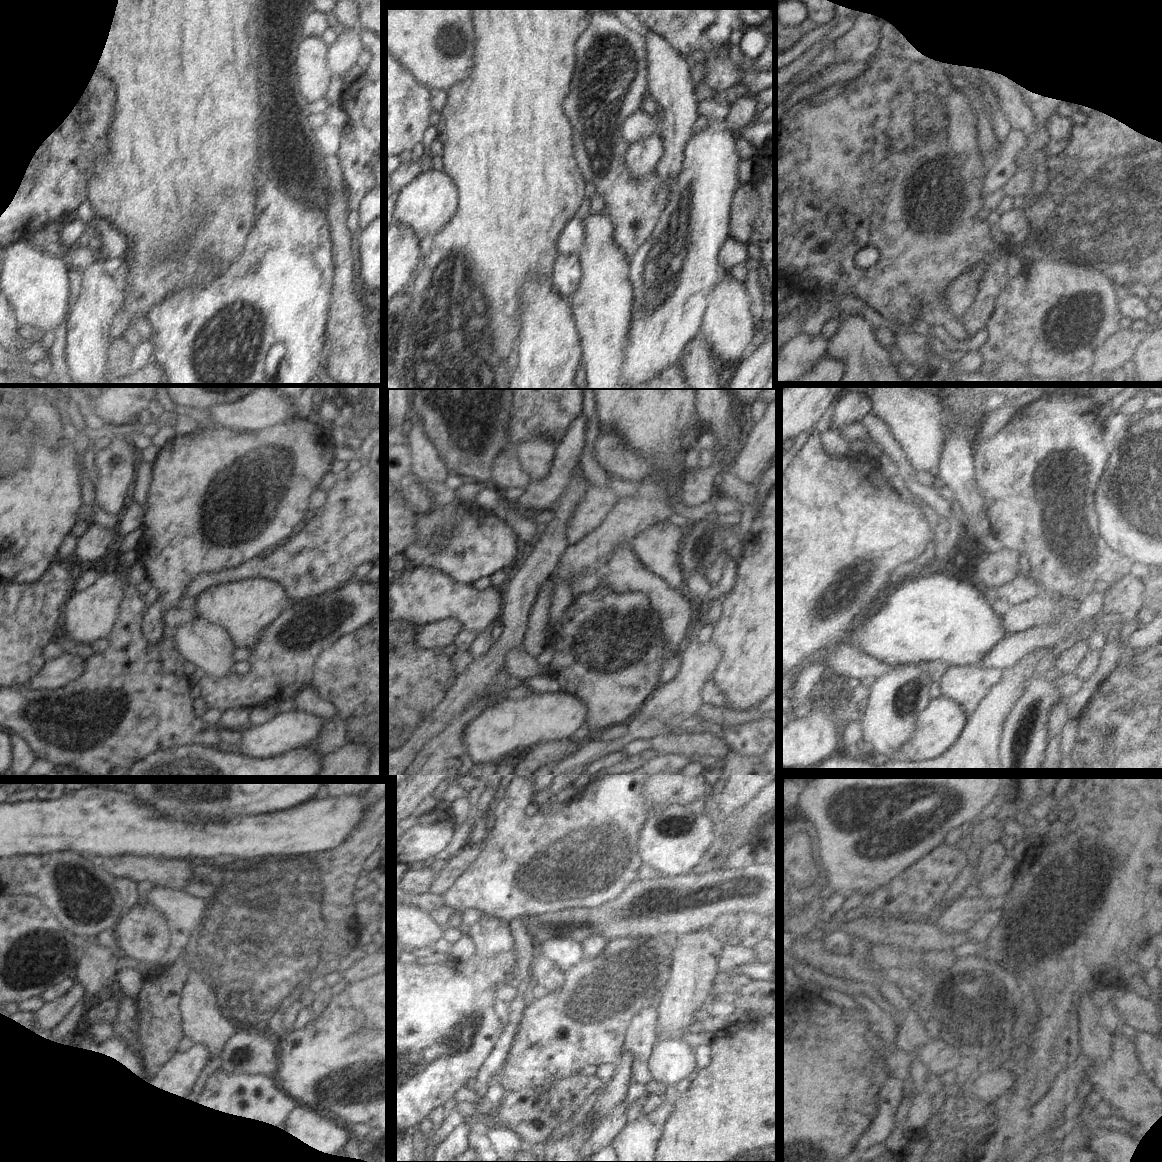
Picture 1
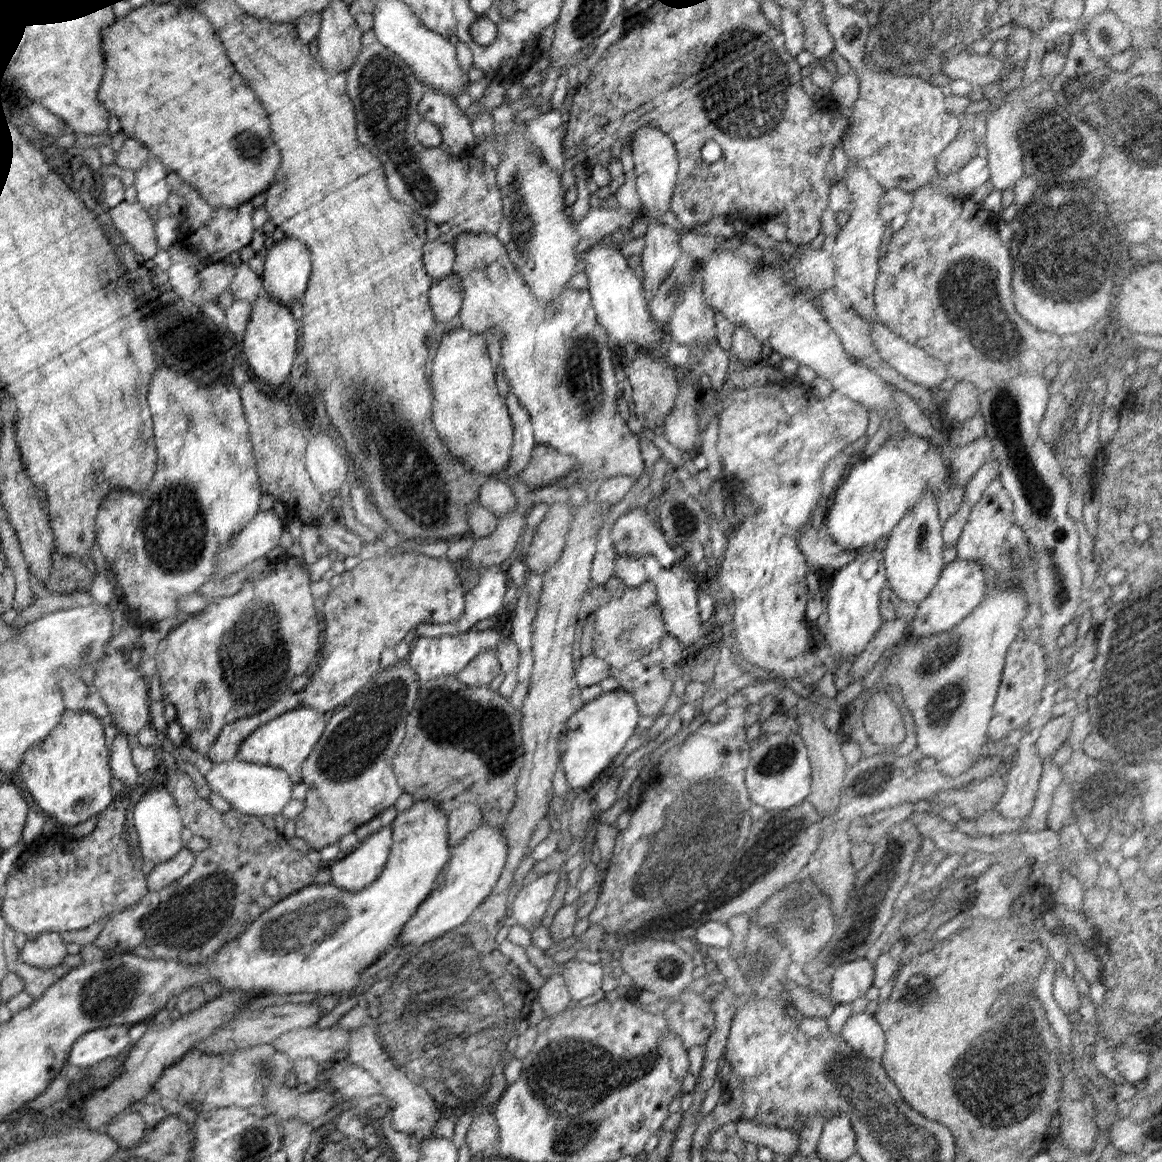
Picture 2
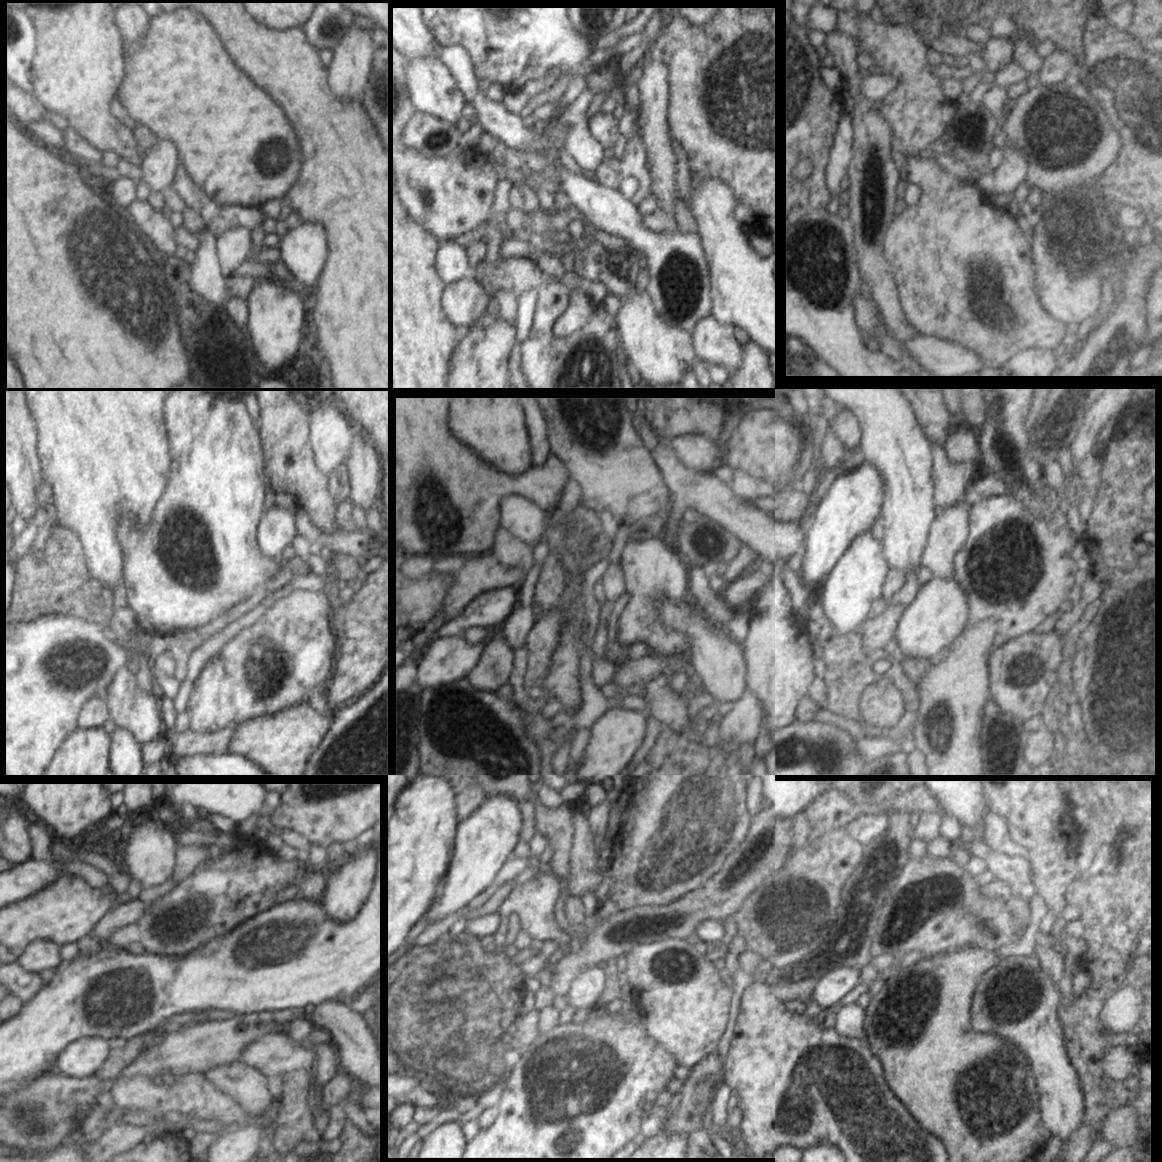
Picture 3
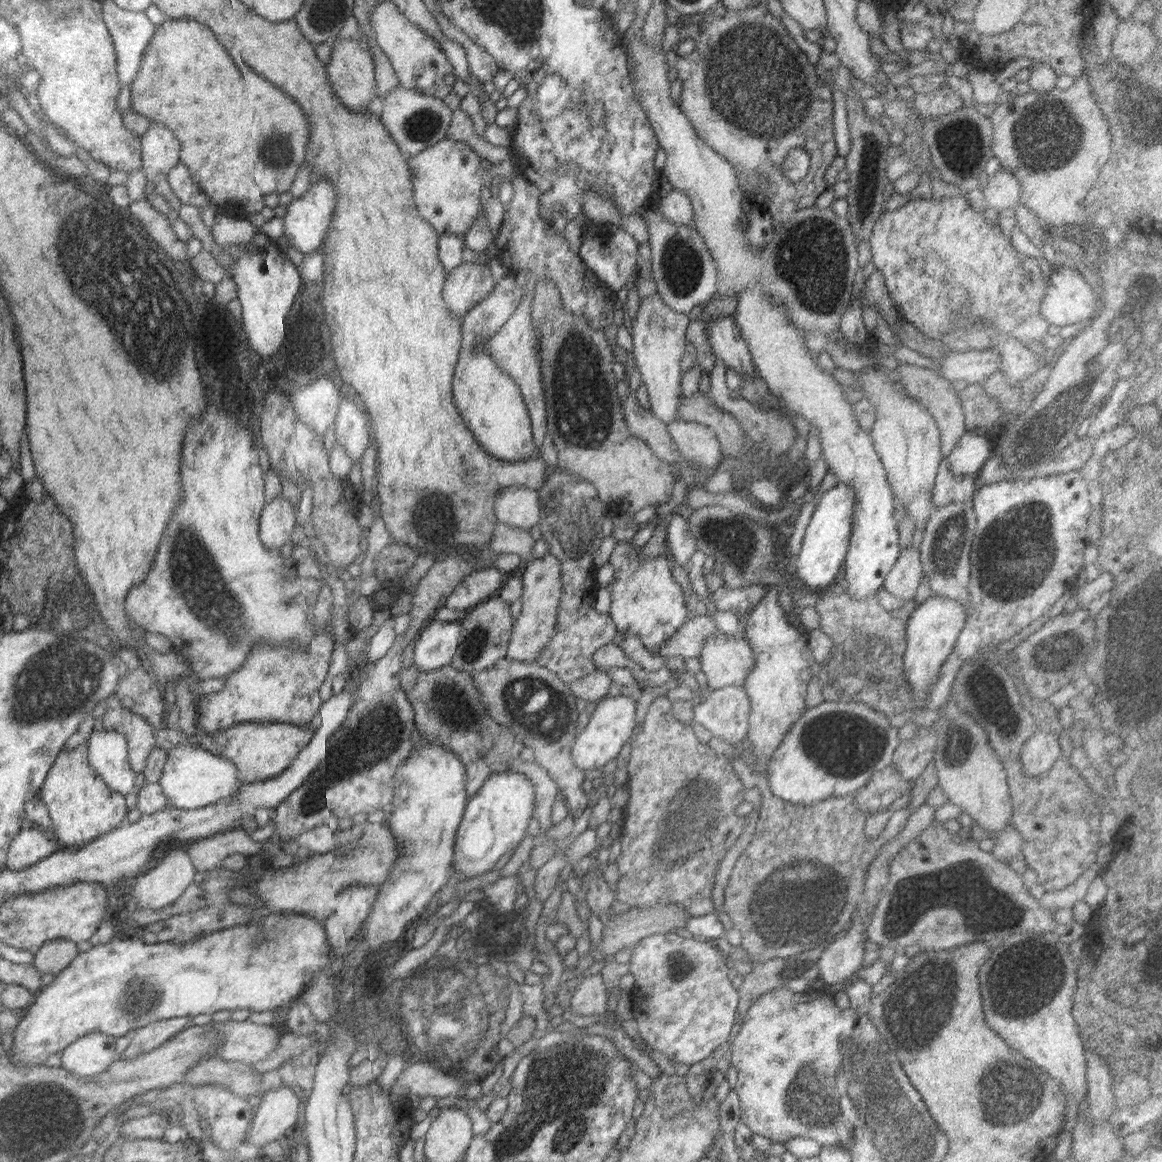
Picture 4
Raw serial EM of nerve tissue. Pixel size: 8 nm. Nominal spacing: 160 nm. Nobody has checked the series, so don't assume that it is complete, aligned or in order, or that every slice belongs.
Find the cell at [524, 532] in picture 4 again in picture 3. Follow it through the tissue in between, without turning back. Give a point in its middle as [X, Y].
[509, 551]

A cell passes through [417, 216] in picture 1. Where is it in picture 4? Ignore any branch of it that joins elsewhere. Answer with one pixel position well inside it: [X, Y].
[308, 219]

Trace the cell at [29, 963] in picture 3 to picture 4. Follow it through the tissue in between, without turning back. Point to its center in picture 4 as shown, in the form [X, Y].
[54, 957]

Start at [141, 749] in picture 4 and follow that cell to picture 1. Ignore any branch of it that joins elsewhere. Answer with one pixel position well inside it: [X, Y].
[115, 463]

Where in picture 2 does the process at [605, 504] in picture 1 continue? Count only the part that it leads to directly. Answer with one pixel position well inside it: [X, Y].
[546, 548]

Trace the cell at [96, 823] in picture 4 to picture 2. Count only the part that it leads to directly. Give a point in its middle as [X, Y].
[68, 773]

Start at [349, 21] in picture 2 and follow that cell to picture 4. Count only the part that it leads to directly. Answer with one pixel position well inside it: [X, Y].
[351, 69]

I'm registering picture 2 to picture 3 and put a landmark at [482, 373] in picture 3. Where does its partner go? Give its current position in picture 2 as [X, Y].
[476, 365]

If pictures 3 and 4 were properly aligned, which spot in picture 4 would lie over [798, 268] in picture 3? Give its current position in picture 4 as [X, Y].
[787, 272]

